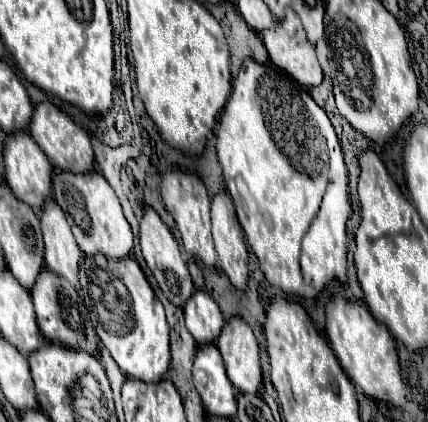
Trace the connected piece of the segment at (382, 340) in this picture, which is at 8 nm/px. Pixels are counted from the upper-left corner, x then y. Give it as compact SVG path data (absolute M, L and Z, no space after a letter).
M335 296L327 304L327 326L325 326L329 346L333 348L341 368L349 380L359 386L359 390L375 400L387 402L391 406L405 404L405 384L399 372L399 356L395 350L395 340L385 326L379 326L371 312L361 302L347 302L343 296Z

